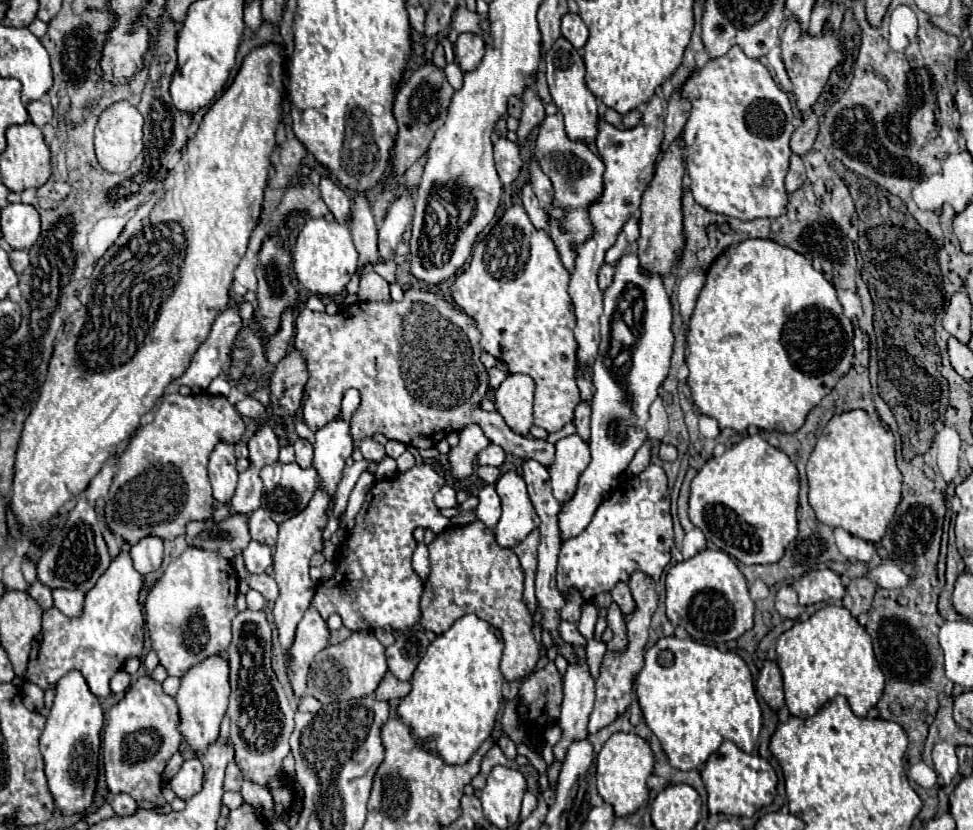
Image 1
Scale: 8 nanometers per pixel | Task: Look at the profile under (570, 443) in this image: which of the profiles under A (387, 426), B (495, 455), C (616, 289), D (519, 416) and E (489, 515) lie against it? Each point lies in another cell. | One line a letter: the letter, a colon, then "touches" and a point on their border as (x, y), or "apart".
A: touches (554, 456)
B: apart
C: touches (580, 473)
D: apart
E: apart

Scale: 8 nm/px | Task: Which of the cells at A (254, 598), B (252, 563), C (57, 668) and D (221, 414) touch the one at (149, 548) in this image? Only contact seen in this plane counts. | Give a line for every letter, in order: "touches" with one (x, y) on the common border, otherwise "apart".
A: apart
B: apart
C: touches (134, 563)
D: touches (146, 535)

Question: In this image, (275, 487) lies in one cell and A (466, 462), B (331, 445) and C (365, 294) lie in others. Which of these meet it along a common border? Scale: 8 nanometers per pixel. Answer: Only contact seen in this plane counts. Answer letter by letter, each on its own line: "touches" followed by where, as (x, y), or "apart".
A: apart
B: touches (317, 475)
C: apart

